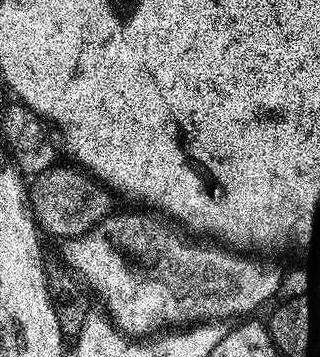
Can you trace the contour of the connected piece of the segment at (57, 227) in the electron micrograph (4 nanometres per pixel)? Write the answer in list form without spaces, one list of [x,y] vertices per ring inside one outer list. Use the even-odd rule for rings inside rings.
[[[73,165],[61,166],[43,169],[43,173],[32,176],[27,187],[27,202],[33,219],[46,236],[54,235],[57,241],[85,235],[96,223],[103,222],[109,216],[115,202],[114,196],[92,175]]]

